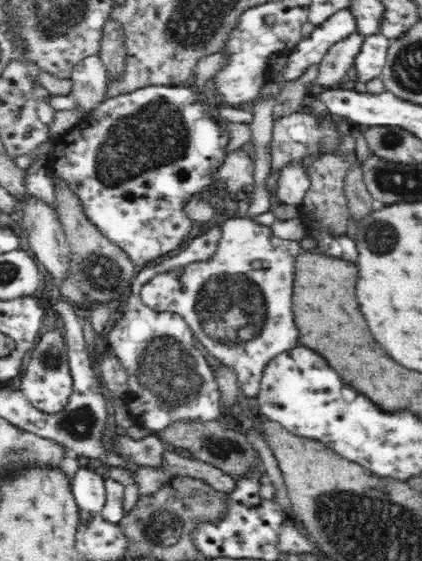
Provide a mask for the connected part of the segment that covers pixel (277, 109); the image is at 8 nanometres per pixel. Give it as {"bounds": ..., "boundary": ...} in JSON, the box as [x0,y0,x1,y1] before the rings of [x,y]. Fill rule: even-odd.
{"bounds":[271,64,319,120],"boundary":[[[318,64],[308,67],[303,75],[295,81],[289,81],[281,87],[279,95],[274,99],[273,111],[271,111],[271,118],[279,120],[293,113],[301,111],[303,104],[307,102],[307,95],[305,92],[305,85],[308,84],[319,73]]]}

